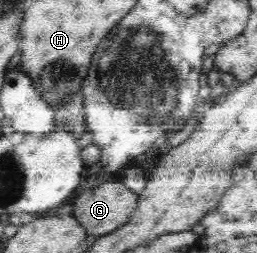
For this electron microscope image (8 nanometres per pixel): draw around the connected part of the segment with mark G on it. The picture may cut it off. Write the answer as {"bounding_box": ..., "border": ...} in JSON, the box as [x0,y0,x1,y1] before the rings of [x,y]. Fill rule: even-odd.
{"bounding_box":[73,181,139,235],"border":[[[120,181],[103,182],[77,198],[73,216],[89,235],[109,235],[129,222],[139,197]]]}

